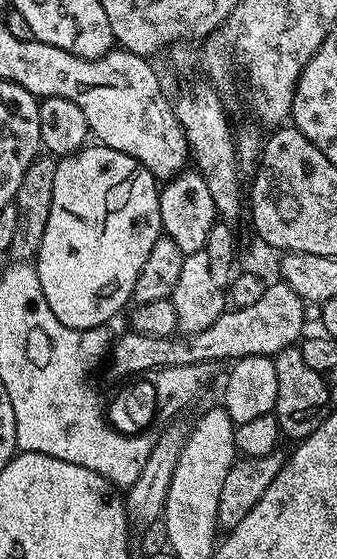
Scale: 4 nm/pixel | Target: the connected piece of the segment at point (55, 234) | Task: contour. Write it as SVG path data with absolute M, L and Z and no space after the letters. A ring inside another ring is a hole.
M101 146L59 159L57 166L55 197L36 257L40 290L44 290L52 314L56 314L64 326L76 330L101 328L109 325L109 320L126 303L131 303L144 258L148 258L152 246L156 246L159 236L163 235L158 201L160 184L136 158Z

